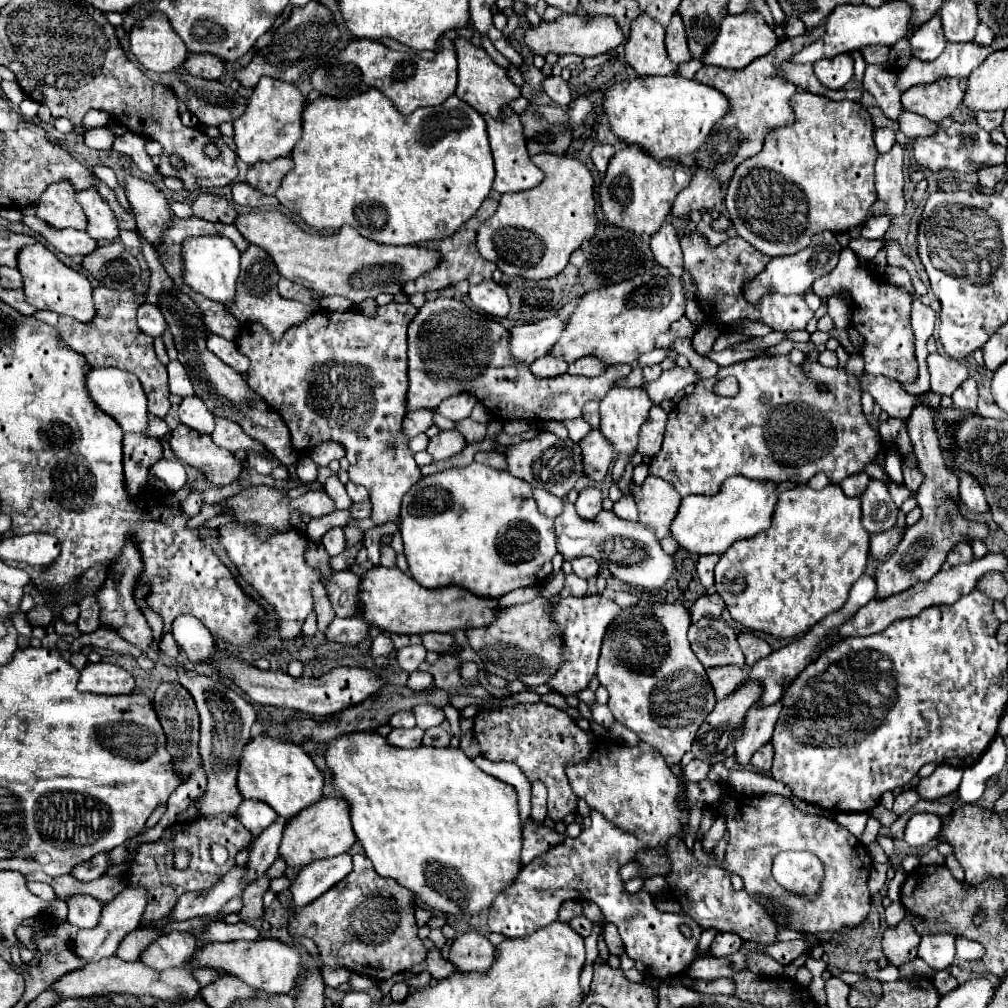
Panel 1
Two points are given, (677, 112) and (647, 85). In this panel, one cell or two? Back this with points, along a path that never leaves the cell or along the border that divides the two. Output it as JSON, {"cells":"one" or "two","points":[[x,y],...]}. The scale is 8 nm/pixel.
{"cells":"one","points":[[660,99]]}

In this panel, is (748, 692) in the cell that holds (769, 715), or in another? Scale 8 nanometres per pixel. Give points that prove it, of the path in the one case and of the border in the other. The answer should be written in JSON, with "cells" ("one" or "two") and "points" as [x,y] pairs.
{"cells":"two","points":[[735,755],[735,743],[742,735],[743,729],[745,729],[746,714],[756,702],[759,702]]}

